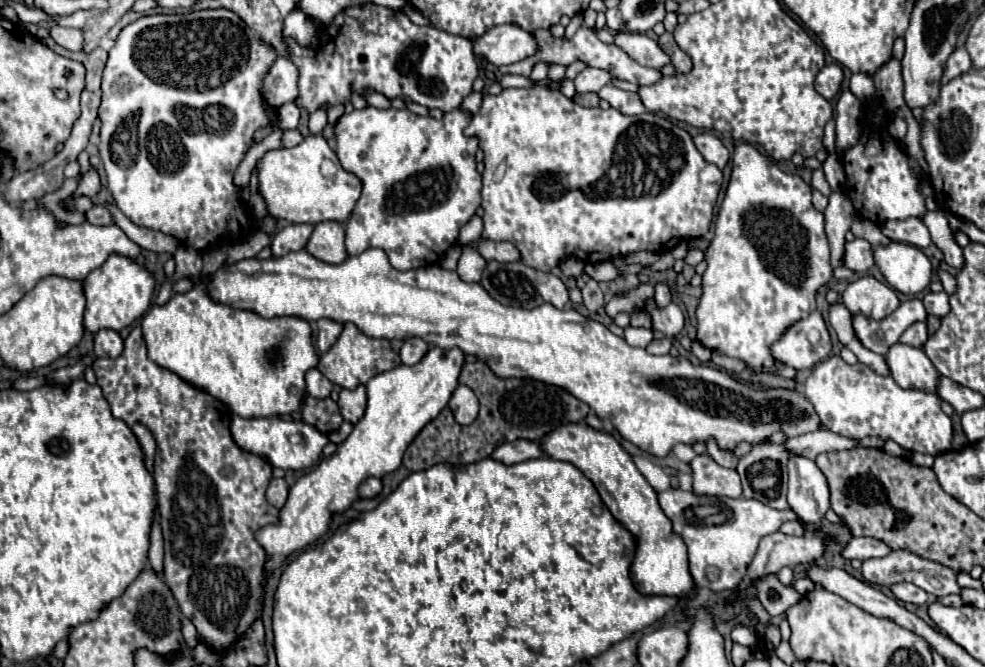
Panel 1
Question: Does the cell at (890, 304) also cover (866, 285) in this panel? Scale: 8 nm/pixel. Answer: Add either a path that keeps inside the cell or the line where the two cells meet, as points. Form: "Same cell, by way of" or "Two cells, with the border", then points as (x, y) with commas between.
Same cell, by way of (893, 300)

